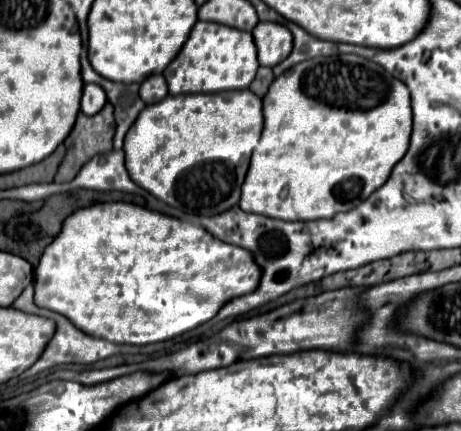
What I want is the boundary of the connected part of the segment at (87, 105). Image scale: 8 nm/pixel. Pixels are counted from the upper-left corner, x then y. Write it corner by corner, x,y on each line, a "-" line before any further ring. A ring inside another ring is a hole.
96,83
84,85
84,93
82,93
82,113
96,115
104,105
106,105
106,93
104,93
104,89
100,85
96,85

